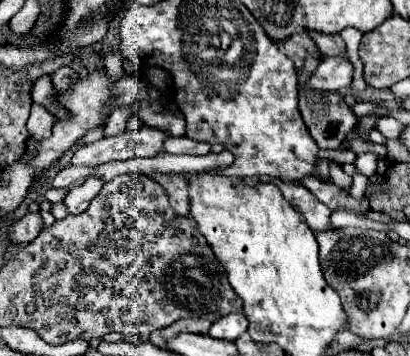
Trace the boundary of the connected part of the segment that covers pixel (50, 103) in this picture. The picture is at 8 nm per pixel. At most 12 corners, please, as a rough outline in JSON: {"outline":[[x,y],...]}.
{"outline":[[41,76],[31,90],[33,102],[58,119],[71,115],[53,96],[49,76]]}

